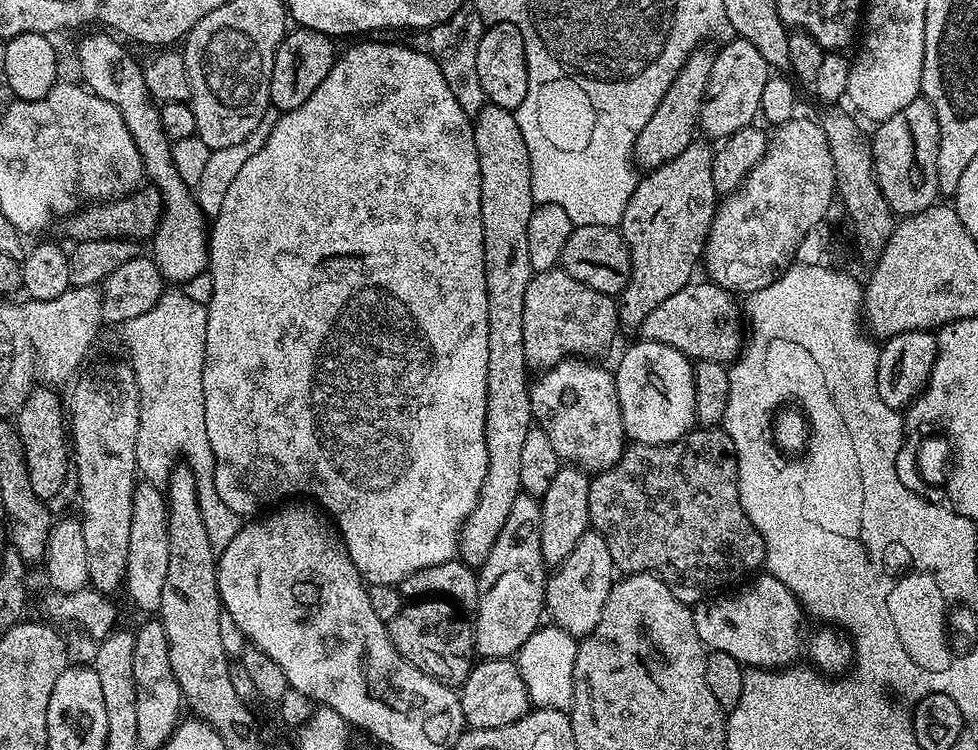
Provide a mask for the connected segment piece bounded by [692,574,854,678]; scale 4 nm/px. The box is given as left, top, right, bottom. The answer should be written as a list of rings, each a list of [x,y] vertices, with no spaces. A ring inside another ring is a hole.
[[[760,575],[755,577],[757,580],[753,584],[741,585],[742,588],[730,596],[708,598],[693,605],[695,630],[704,646],[711,651],[730,654],[742,666],[773,670],[795,665],[800,651],[805,648],[812,659],[809,660],[811,667],[817,672],[829,678],[845,675],[854,660],[852,642],[847,635],[835,627],[820,626],[804,644],[806,613],[798,598],[785,584],[778,582],[778,578]]]

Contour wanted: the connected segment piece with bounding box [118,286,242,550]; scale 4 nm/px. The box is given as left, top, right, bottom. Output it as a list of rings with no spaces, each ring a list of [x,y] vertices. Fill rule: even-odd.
[[[180,286],[169,287],[162,294],[162,298],[158,298],[158,302],[154,302],[154,306],[146,310],[146,314],[138,314],[138,318],[130,318],[130,322],[118,325],[120,340],[128,347],[127,359],[138,382],[140,413],[136,439],[136,470],[147,483],[163,489],[178,461],[187,464],[196,479],[198,506],[202,510],[202,524],[206,526],[206,534],[210,537],[210,546],[222,550],[230,546],[234,534],[238,534],[242,517],[231,512],[226,502],[218,498],[218,490],[214,486],[214,450],[210,450],[210,438],[206,438],[206,394],[202,394],[202,370],[206,358],[208,309],[201,301],[199,304],[190,293],[183,290],[185,289]]]

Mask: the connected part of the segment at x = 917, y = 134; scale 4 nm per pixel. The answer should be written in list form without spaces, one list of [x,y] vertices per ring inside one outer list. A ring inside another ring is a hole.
[[[918,98],[910,102],[910,106],[905,106],[898,110],[890,118],[879,121],[875,125],[876,136],[871,137],[872,156],[873,156],[873,174],[876,178],[876,184],[881,188],[886,202],[889,204],[893,213],[897,217],[903,218],[913,216],[922,210],[932,207],[937,203],[941,195],[938,186],[938,146],[940,145],[940,131],[938,130],[938,114],[934,114],[934,106],[923,98]]]

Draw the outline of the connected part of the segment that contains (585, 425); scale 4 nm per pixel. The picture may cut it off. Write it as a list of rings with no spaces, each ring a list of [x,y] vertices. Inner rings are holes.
[[[569,358],[566,360],[563,360],[562,362],[558,362],[554,367],[552,368],[545,368],[543,371],[539,373],[540,376],[531,381],[530,384],[530,406],[532,407],[532,419],[535,421],[535,423],[540,427],[542,430],[546,430],[546,438],[550,438],[550,443],[554,445],[554,454],[558,454],[560,456],[561,461],[567,462],[569,465],[575,466],[577,468],[583,468],[585,472],[589,474],[595,474],[597,472],[605,472],[610,466],[614,466],[618,462],[618,458],[622,458],[622,454],[624,453],[625,447],[626,447],[626,437],[624,435],[624,423],[622,422],[622,410],[620,409],[620,403],[618,402],[618,394],[616,393],[616,378],[615,375],[611,371],[608,372],[606,369],[603,368],[602,365],[596,364],[600,362],[593,362],[591,359],[588,358]]]

